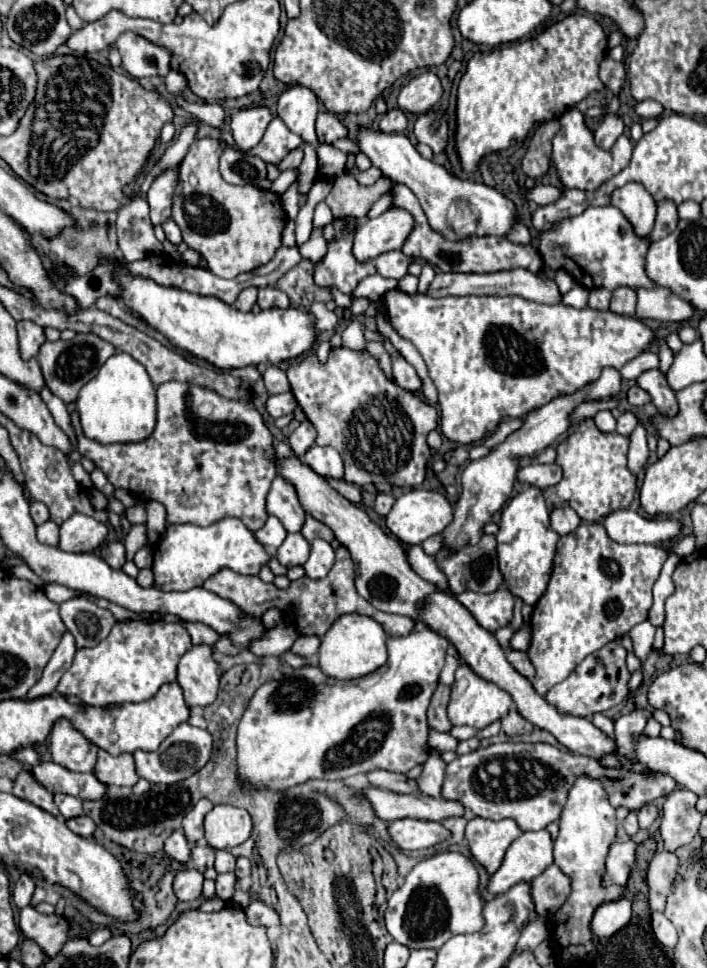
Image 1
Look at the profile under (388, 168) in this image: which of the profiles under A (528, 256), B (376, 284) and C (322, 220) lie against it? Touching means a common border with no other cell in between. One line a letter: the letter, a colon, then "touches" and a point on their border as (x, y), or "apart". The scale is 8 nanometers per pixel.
A: touches (421, 206)
B: apart
C: apart

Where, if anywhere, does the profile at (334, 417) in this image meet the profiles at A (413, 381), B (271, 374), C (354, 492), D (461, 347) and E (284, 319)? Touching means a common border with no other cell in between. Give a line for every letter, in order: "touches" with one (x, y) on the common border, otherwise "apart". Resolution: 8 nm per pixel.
A: touches (404, 387)
B: touches (287, 378)
C: touches (352, 483)
D: touches (439, 416)
E: touches (298, 356)

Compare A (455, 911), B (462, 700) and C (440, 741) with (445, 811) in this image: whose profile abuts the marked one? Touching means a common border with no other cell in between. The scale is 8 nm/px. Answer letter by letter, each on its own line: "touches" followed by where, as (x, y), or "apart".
A: apart
B: apart
C: apart

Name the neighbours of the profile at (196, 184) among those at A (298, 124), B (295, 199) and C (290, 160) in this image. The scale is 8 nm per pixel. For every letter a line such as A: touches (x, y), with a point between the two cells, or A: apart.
A: apart
B: touches (283, 207)
C: apart

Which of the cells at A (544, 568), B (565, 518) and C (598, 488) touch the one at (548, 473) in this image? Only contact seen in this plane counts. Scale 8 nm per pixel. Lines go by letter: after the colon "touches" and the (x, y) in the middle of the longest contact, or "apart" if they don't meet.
A: touches (533, 486)
B: apart
C: touches (561, 477)

